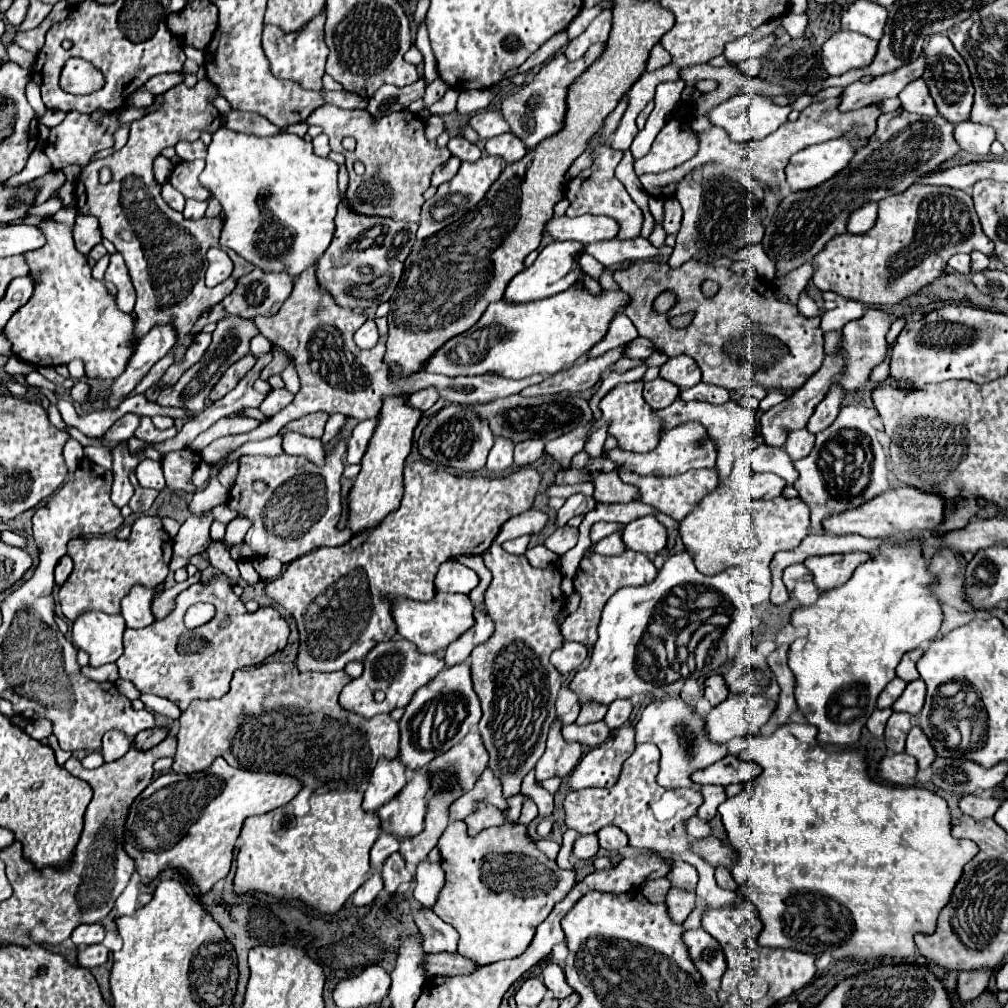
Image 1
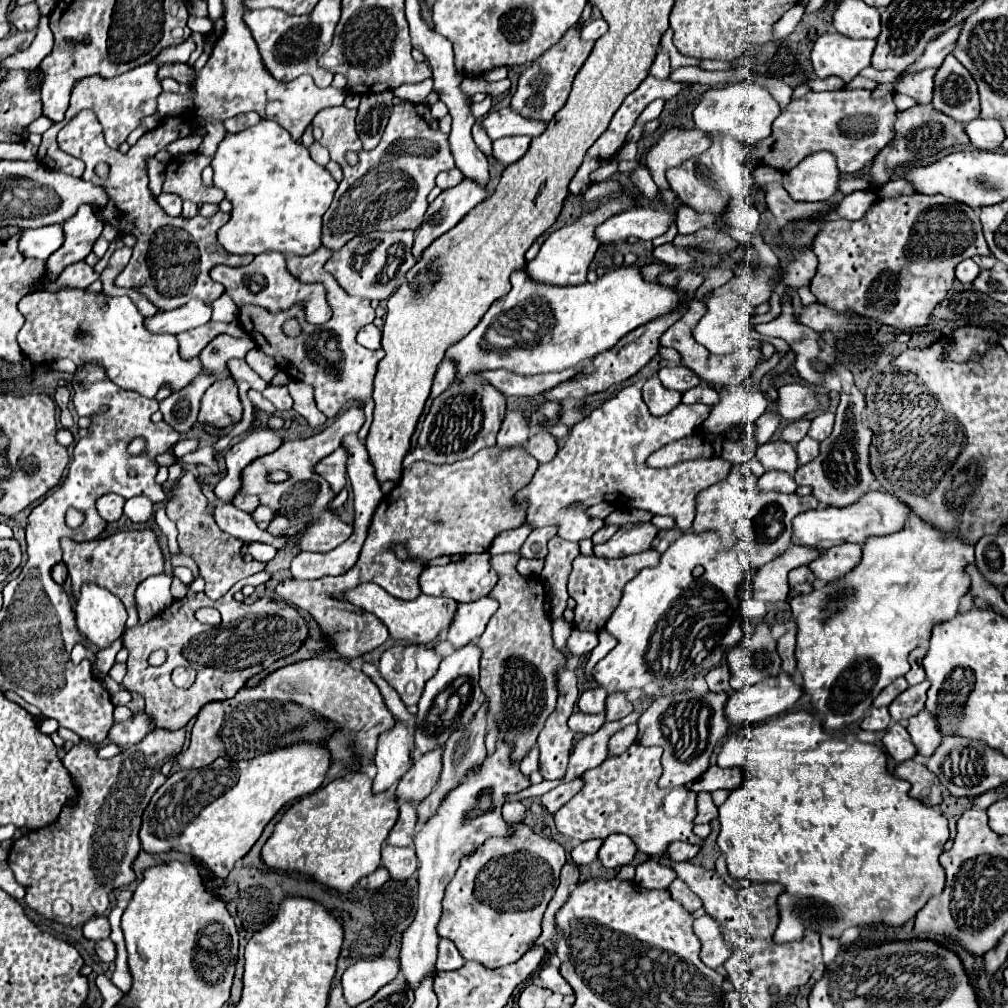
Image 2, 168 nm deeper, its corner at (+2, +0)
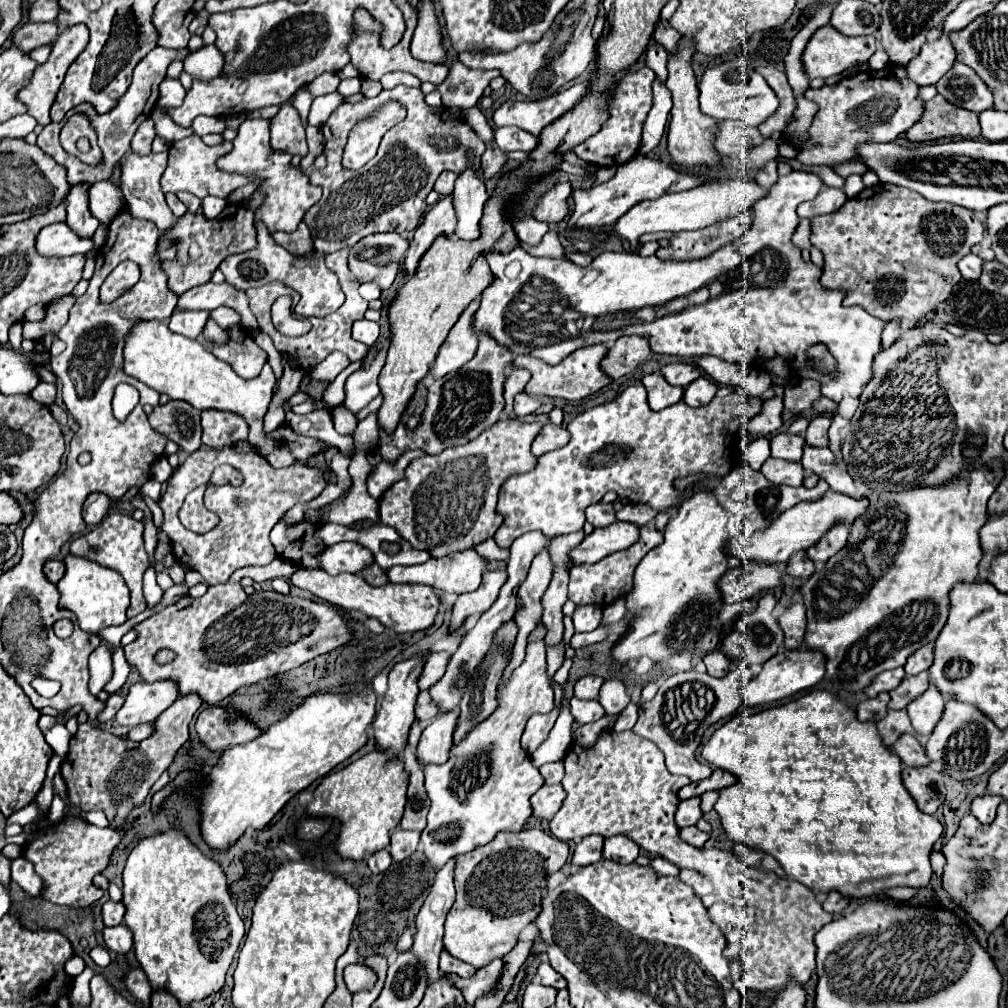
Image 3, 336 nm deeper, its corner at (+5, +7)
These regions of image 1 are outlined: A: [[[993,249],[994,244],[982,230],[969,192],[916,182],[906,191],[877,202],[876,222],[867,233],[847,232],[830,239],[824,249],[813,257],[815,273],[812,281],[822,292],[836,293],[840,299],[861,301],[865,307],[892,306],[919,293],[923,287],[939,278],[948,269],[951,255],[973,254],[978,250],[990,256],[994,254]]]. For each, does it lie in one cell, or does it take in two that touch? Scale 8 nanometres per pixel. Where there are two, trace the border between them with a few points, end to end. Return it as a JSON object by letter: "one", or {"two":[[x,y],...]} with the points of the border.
{"A":"one"}

